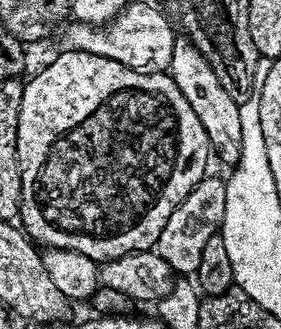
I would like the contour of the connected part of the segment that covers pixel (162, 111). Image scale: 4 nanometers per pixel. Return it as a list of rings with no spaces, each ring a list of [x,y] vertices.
[[[67,50],[61,53],[61,56],[54,57],[32,81],[24,84],[22,110],[18,114],[18,166],[22,174],[19,223],[28,239],[45,249],[74,250],[97,262],[122,258],[131,252],[155,249],[158,234],[162,234],[162,226],[166,226],[170,214],[174,214],[174,210],[186,198],[186,194],[190,194],[190,190],[194,190],[194,186],[198,186],[200,179],[209,171],[210,145],[206,138],[206,130],[202,130],[202,122],[198,122],[194,106],[186,102],[182,90],[178,90],[178,86],[167,72],[130,70],[122,66],[122,62],[114,62],[98,54]]]

